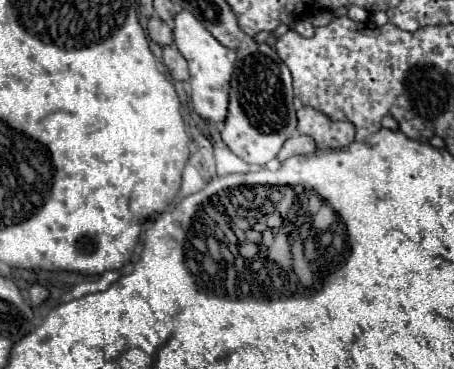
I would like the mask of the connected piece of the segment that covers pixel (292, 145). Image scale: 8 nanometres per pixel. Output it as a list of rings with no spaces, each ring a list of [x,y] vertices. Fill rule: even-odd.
[[[297,134],[297,136],[293,136],[293,138],[289,138],[285,144],[283,144],[283,148],[281,148],[281,152],[279,152],[279,160],[283,162],[283,160],[287,160],[287,158],[291,158],[291,156],[297,156],[297,154],[311,154],[311,152],[315,152],[317,148],[315,148],[315,142],[311,140],[311,136],[301,136],[301,134]]]

